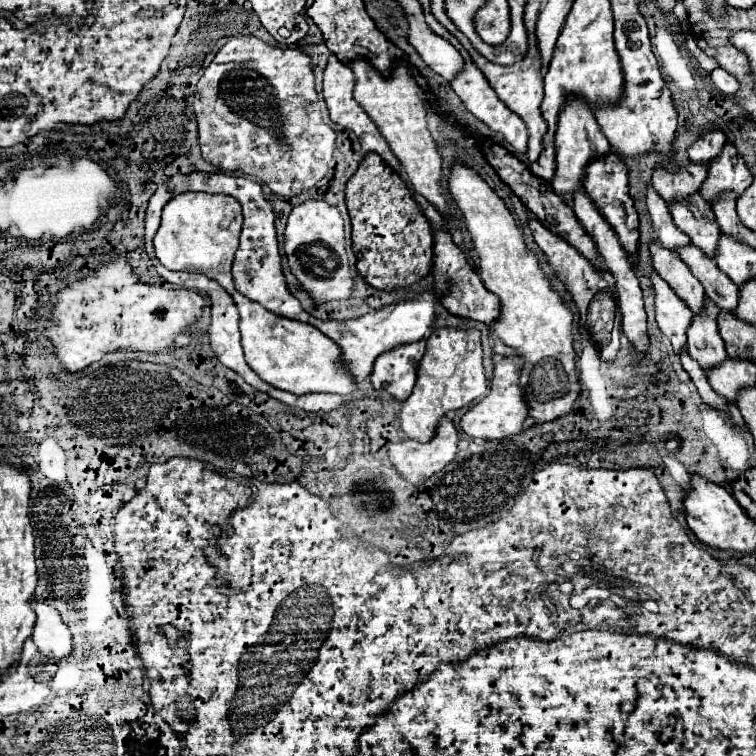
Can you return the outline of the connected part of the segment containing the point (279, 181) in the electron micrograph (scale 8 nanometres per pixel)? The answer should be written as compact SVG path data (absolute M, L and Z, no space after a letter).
M238 37L228 41L214 57L214 61L208 65L204 77L198 83L198 91L194 97L194 111L196 111L196 119L198 119L198 135L200 135L200 147L202 147L202 157L212 163L218 169L224 171L240 171L244 175L254 177L256 181L268 185L272 189L272 193L282 195L282 197L294 197L300 195L308 189L312 189L330 169L330 161L332 161L332 151L334 151L334 143L336 143L336 131L332 127L328 127L322 121L320 115L320 107L318 107L318 95L314 89L314 71L310 65L310 57L302 51L302 49L278 49L278 47L270 47L264 41L260 41L258 37Z

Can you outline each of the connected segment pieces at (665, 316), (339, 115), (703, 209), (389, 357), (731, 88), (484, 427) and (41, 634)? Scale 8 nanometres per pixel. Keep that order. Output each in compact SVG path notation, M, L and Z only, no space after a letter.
M652 273L650 281L652 281L654 293L656 293L658 327L670 339L672 347L678 353L678 349L682 349L682 345L686 345L686 329L690 327L694 313L658 273Z
M330 55L330 57L328 57L328 63L326 63L326 69L324 69L324 99L326 99L326 105L328 105L328 109L330 109L330 119L332 119L334 123L338 123L338 125L342 125L342 127L354 131L356 137L360 139L362 149L364 149L366 153L370 153L370 151L378 153L382 159L386 159L386 163L388 163L392 169L400 171L400 163L398 163L398 159L394 157L394 153L390 151L386 139L384 139L382 133L378 131L376 123L374 123L374 121L366 115L366 111L354 101L354 97L352 97L354 83L356 83L356 79L354 79L352 69L350 69L346 63L338 61L336 55Z
M694 193L694 197L668 203L668 209L674 217L676 227L682 229L696 247L700 247L708 257L712 257L720 239L720 229L714 221L710 203L706 203L700 193Z
M426 341L406 343L390 353L382 353L372 369L372 385L394 395L398 401L404 401L416 383L416 367L424 355Z
M714 69L714 71L710 73L710 79L712 79L712 85L714 85L718 91L726 93L726 95L734 95L734 93L740 89L738 79L732 77L730 73L726 73L724 69Z
M504 357L496 363L490 393L478 405L474 405L460 421L460 427L468 437L472 437L472 439L482 437L482 439L498 439L500 441L500 439L506 439L506 437L522 431L522 425L528 417L526 401L522 397L520 385L518 385L522 365L524 365L522 357Z
M42 601L34 603L34 611L38 619L32 639L40 653L56 659L66 657L72 651L72 645L60 645L60 613Z

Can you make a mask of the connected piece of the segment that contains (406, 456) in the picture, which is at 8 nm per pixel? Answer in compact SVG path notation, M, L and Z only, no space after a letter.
M442 417L438 423L436 435L426 445L418 441L400 441L390 445L388 457L400 477L404 477L414 487L420 487L434 473L442 471L458 451L458 431L448 417Z

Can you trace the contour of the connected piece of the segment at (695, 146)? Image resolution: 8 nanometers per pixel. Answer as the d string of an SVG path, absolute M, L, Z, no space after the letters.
M710 129L710 131L704 131L688 147L688 155L694 163L710 163L714 157L718 157L724 143L726 143L726 135L720 129Z

